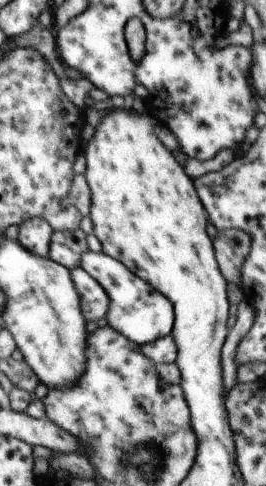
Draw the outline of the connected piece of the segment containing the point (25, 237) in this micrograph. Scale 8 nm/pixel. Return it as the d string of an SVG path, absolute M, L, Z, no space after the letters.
M33 218L19 225L18 241L25 249L40 254L41 257L49 257L51 239L55 234L51 224L41 218Z

